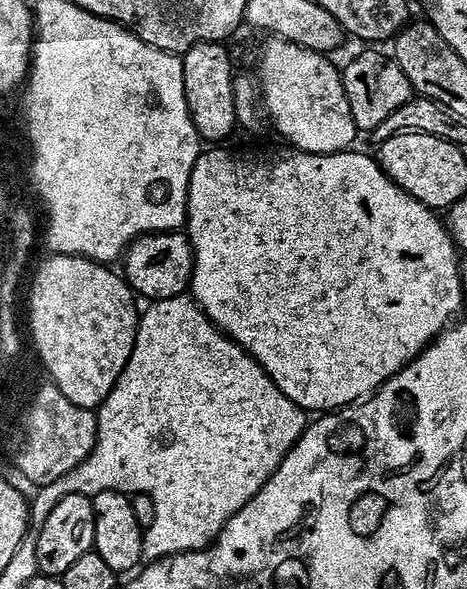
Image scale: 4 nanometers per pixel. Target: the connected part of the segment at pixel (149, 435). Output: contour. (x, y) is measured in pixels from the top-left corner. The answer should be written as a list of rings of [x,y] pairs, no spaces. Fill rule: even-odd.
[[[185,293],[157,299],[149,302],[147,306],[145,311],[143,308],[136,324],[134,349],[114,385],[114,389],[110,389],[110,393],[100,403],[100,406],[95,408],[96,440],[94,449],[88,454],[86,461],[79,463],[70,473],[58,477],[58,481],[50,481],[45,487],[41,487],[35,492],[36,496],[31,496],[30,523],[33,528],[38,529],[44,524],[46,517],[50,517],[50,509],[54,509],[54,505],[67,495],[88,495],[91,491],[146,494],[150,497],[150,501],[154,501],[154,513],[156,514],[154,521],[150,521],[150,525],[143,528],[142,560],[145,564],[150,564],[155,559],[170,557],[174,553],[201,551],[209,543],[215,543],[218,533],[226,525],[226,521],[230,521],[230,517],[234,517],[234,513],[238,513],[238,509],[242,509],[242,505],[246,505],[246,501],[250,501],[250,497],[254,497],[254,493],[258,493],[258,489],[262,489],[262,485],[266,485],[268,478],[278,469],[282,457],[286,457],[288,450],[298,441],[298,437],[304,432],[310,419],[304,408],[298,406],[294,401],[290,401],[290,397],[286,397],[280,392],[278,385],[274,385],[274,381],[268,376],[266,369],[262,369],[262,365],[258,365],[258,361],[254,361],[254,357],[246,354],[234,340],[228,338],[224,332],[219,331],[211,323],[191,294]]]

